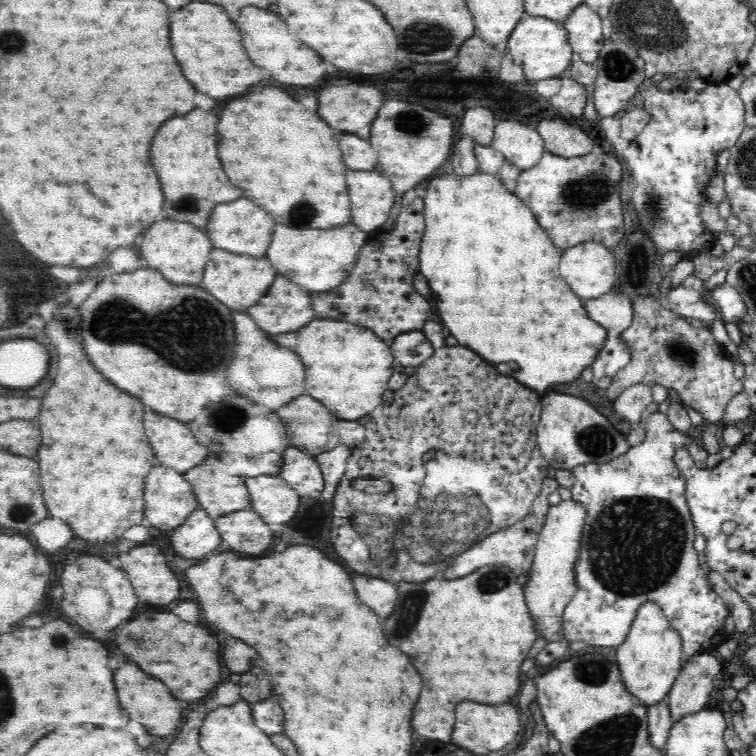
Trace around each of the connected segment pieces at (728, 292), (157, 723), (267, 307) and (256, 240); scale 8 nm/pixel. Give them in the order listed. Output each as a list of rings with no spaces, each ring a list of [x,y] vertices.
[[[728,283],[720,284],[708,293],[708,300],[720,312],[725,322],[738,324],[739,320],[745,316],[745,304],[738,291]]]
[[[126,662],[124,666],[114,670],[114,684],[116,684],[116,694],[118,694],[120,706],[130,714],[132,720],[140,722],[148,732],[152,732],[154,736],[166,738],[177,731],[176,726],[182,720],[178,702],[170,696],[168,688],[164,688],[164,684],[160,684],[160,680],[150,678],[140,668]]]
[[[278,273],[272,284],[266,289],[265,295],[257,301],[255,305],[249,305],[244,312],[261,328],[262,331],[271,336],[285,332],[294,332],[301,326],[308,324],[314,318],[317,318],[313,310],[309,291],[304,290],[298,283],[292,282],[284,275]]]
[[[240,198],[240,200],[214,205],[204,231],[213,248],[237,255],[264,257],[265,252],[268,251],[275,224],[273,217],[264,212],[260,206],[252,204],[248,198]]]

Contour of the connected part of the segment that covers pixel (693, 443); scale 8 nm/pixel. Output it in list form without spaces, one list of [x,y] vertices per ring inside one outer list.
[[[655,413],[642,422],[645,438],[638,446],[630,446],[622,456],[614,457],[606,464],[580,464],[572,468],[574,485],[571,498],[580,501],[587,509],[587,518],[580,540],[579,559],[576,560],[576,593],[564,608],[563,638],[571,642],[581,640],[588,646],[616,648],[628,634],[638,605],[644,601],[656,601],[672,627],[680,633],[683,656],[702,653],[726,641],[724,619],[730,610],[718,597],[702,571],[699,552],[694,549],[697,532],[690,519],[685,502],[685,477],[674,461],[675,449],[684,447],[696,465],[705,465],[709,453],[692,432],[680,432],[670,422],[667,414]]]

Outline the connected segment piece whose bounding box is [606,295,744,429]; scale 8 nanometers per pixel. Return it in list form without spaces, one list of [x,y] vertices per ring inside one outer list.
[[[634,296],[632,298],[633,317],[624,332],[621,332],[618,338],[625,343],[626,350],[629,351],[629,361],[612,377],[612,382],[606,389],[606,394],[610,400],[617,399],[626,388],[634,384],[661,384],[667,390],[674,390],[681,402],[688,408],[693,408],[696,412],[702,414],[707,424],[714,423],[717,426],[725,426],[723,416],[728,401],[739,392],[744,391],[742,379],[734,377],[732,363],[728,353],[718,344],[710,330],[690,326],[688,318],[682,318],[682,315],[674,314],[674,310],[666,310],[666,305],[656,298],[648,296]]]

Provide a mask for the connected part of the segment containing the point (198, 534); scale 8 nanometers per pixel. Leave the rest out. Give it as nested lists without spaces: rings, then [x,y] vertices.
[[[194,509],[181,525],[171,531],[172,548],[184,558],[200,558],[223,546],[213,519],[202,509]]]

